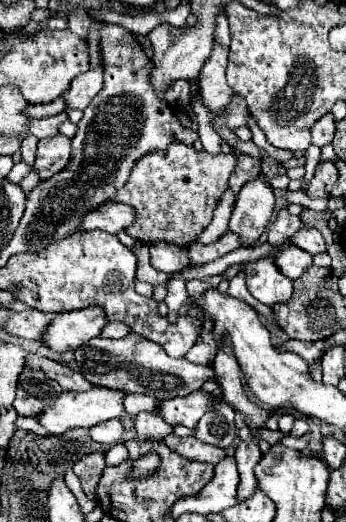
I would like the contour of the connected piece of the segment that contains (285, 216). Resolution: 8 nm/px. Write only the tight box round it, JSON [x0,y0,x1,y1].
[269,209,301,245]

